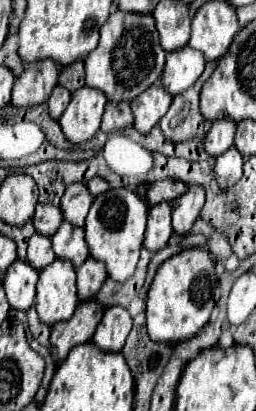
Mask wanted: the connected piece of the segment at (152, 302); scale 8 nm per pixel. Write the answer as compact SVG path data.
M190 247L166 259L158 267L146 299L146 327L150 339L158 343L180 343L192 339L212 315L212 309L216 305L216 287L216 261L208 251Z

